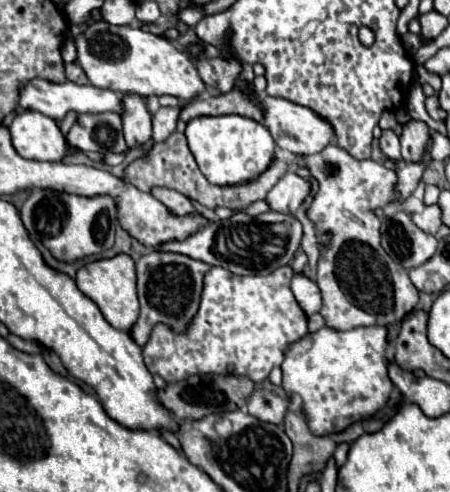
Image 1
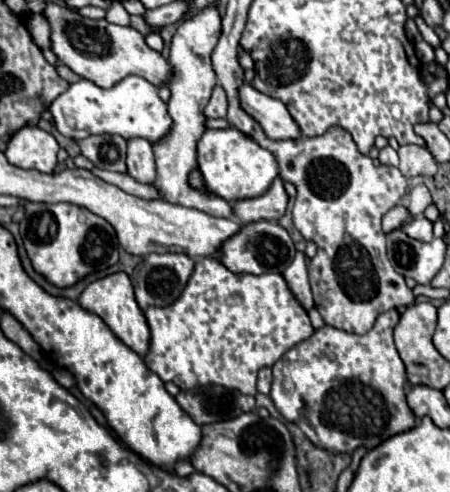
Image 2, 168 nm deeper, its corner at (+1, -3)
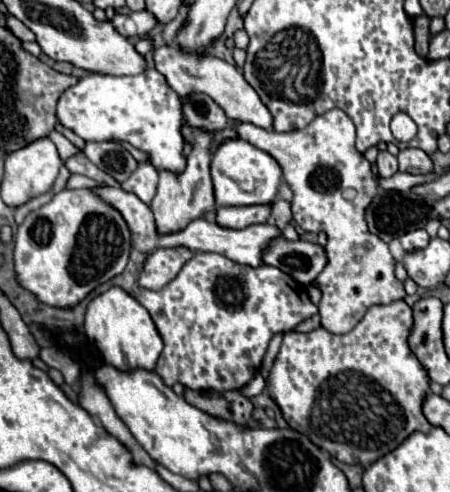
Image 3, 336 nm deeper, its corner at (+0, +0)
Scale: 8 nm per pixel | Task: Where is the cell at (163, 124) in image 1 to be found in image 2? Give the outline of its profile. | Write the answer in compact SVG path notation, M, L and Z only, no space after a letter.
M215 4L203 8L195 16L183 20L173 34L171 40L171 52L169 52L169 64L171 64L171 78L169 78L169 116L173 118L173 128L171 136L163 140L163 144L153 144L155 152L155 164L157 164L157 180L155 188L159 190L161 198L171 204L179 204L185 208L195 208L211 216L221 216L221 218L231 218L231 204L225 202L219 196L213 196L207 188L193 188L189 184L189 174L199 168L197 164L197 142L203 136L205 128L205 116L203 108L211 98L211 90L217 84L215 70L211 66L211 54L213 48L217 46L221 36L221 16L219 8Z

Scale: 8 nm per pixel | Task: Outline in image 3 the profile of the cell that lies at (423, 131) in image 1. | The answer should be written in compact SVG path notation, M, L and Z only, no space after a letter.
M402 149L398 153L400 171L408 173L430 173L432 171L432 159L422 149Z

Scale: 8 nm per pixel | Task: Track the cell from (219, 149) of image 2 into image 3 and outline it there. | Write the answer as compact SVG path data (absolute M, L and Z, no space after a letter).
M236 137L236 139L224 139L218 149L212 155L210 163L212 183L214 183L214 195L218 207L228 205L258 205L258 203L272 203L278 187L282 183L282 169L278 161L264 153L262 149L248 145L248 141Z

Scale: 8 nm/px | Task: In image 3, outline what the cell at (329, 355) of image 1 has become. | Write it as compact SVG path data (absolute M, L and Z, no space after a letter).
M394 301L368 309L364 319L346 335L334 335L324 327L310 333L288 331L266 379L268 395L280 407L286 423L330 457L342 463L370 465L398 447L410 433L428 433L432 427L422 413L422 399L430 391L430 379L406 343L410 327L412 309L404 301Z

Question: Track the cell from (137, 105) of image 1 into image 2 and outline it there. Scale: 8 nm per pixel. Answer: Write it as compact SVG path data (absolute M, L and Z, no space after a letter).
M129 140L127 142L127 168L129 174L141 184L155 182L155 160L153 148L147 140Z

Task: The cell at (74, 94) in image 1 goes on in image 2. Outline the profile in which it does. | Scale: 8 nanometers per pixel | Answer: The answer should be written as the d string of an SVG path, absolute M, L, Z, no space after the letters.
M127 76L107 90L99 88L91 80L81 78L79 82L71 84L61 96L57 96L49 110L55 118L57 130L73 140L83 140L93 134L119 134L125 140L145 138L153 144L165 138L173 126L167 104L159 98L157 88L141 76Z

